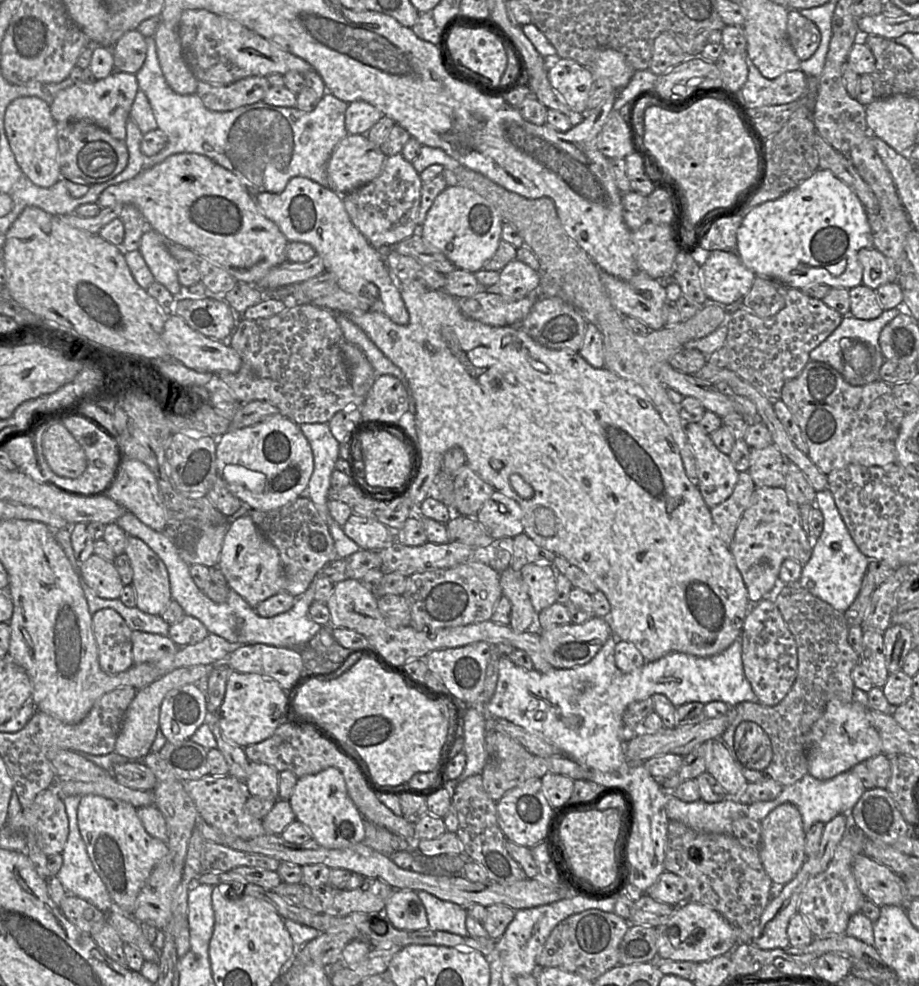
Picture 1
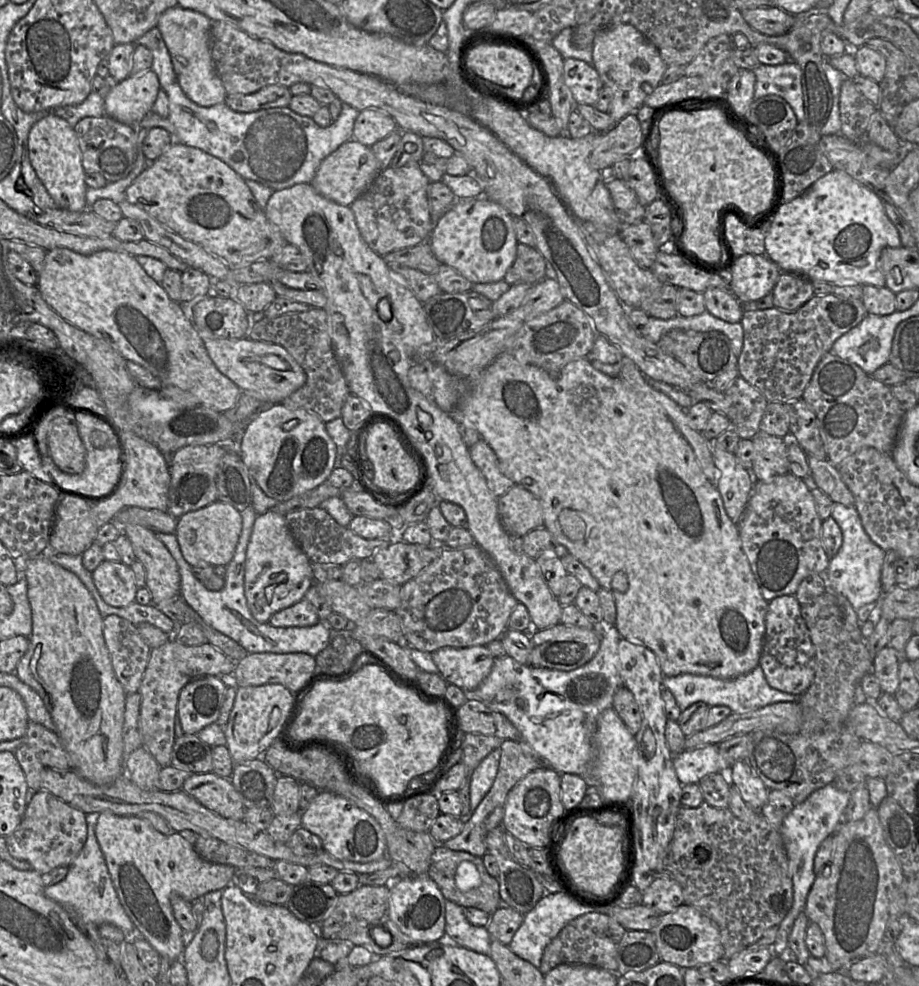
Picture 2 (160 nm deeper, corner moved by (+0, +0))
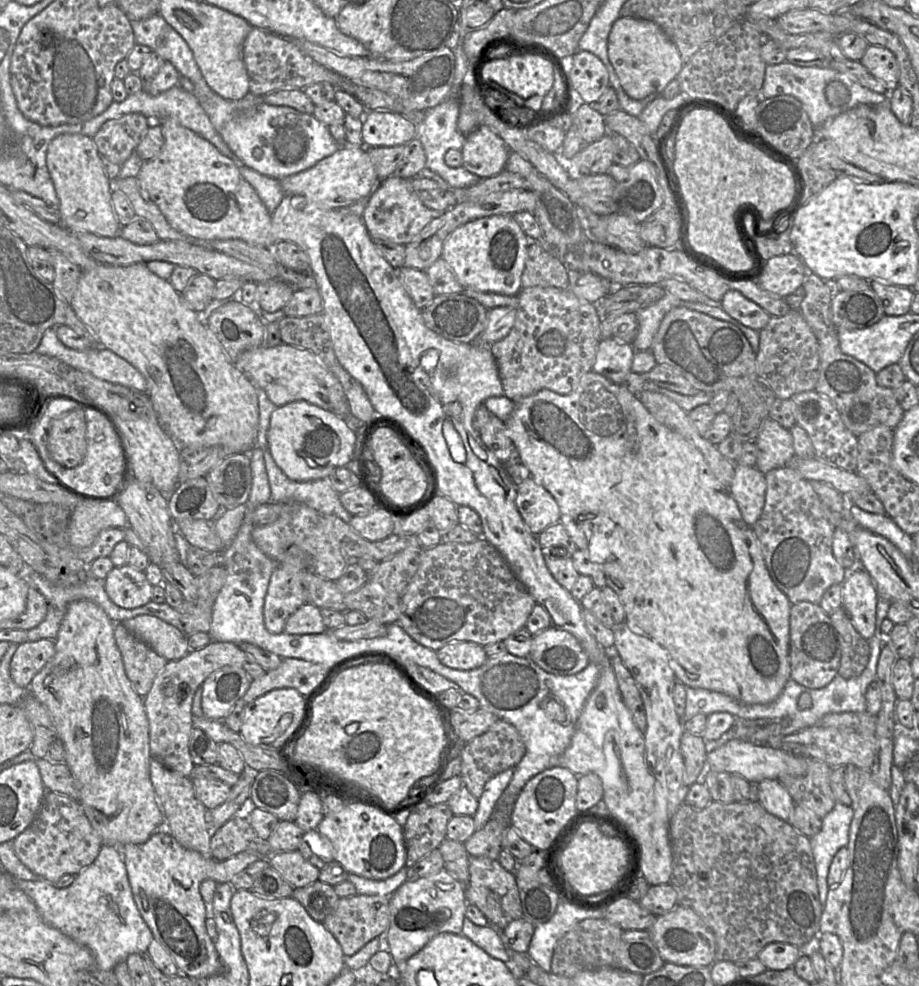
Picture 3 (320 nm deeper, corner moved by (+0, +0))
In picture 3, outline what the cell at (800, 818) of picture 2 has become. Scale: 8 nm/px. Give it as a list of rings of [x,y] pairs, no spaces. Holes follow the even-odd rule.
[[[837,802],[833,809],[821,819],[820,831],[810,838],[819,896],[823,906],[830,890],[827,881],[829,868],[836,852],[847,846],[853,814],[852,807]]]

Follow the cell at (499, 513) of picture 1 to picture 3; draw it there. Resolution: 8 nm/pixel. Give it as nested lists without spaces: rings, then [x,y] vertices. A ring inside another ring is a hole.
[[[528,477],[521,484],[517,485],[516,507],[531,533],[540,534],[550,525],[559,523],[560,510],[553,496],[532,477]]]

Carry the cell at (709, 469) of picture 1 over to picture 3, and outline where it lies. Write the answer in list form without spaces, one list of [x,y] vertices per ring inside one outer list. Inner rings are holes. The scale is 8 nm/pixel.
[[[735,464],[729,492],[738,504],[744,522],[753,526],[765,503],[765,475],[755,467]]]

